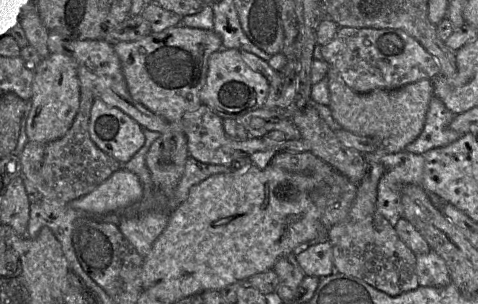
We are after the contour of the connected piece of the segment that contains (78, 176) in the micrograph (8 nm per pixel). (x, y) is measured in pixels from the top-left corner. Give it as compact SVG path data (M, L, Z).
M80 90L80 106L74 122L64 137L49 143L28 141L19 155L22 176L46 200L70 203L95 190L122 165L100 150L91 140L89 122L93 97L90 91Z

